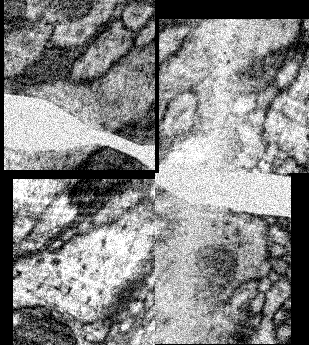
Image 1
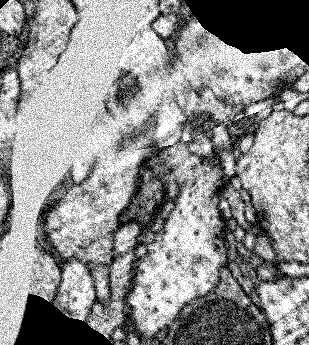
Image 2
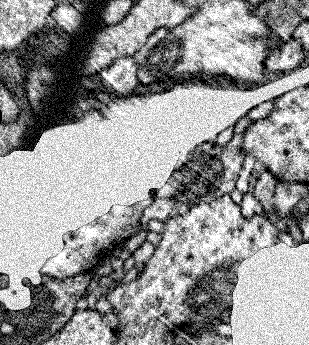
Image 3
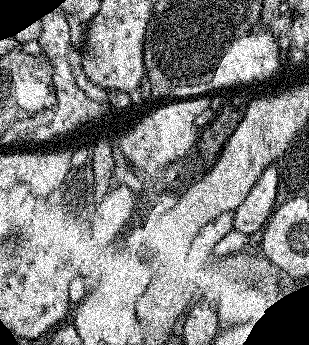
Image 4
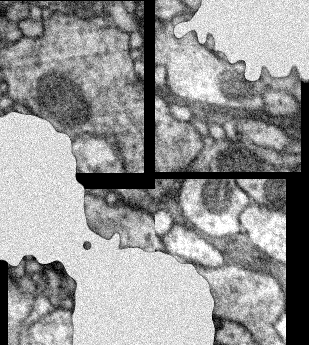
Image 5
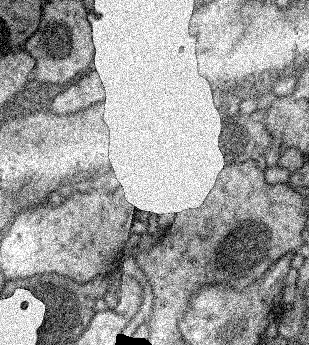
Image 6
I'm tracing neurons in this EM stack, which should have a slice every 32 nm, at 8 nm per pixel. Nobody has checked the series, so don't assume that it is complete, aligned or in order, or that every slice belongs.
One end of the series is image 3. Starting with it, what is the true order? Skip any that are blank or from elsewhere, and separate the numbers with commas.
3, 1, 6, 5, 4, 2

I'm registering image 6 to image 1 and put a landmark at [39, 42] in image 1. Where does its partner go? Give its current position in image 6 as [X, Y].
[21, 72]

